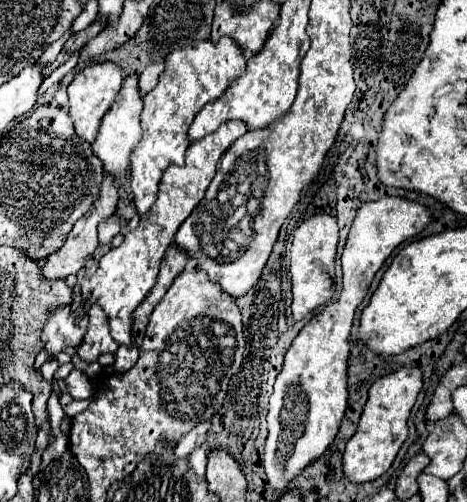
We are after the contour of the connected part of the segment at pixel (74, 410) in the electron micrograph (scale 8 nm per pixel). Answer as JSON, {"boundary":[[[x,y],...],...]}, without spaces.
{"boundary":[[[95,390],[90,400],[82,400],[82,401],[73,400],[70,404],[68,404],[67,406],[63,408],[64,413],[67,416],[72,418],[73,416],[85,410],[85,408],[89,406],[89,401],[93,400],[93,398],[95,398]]]}

